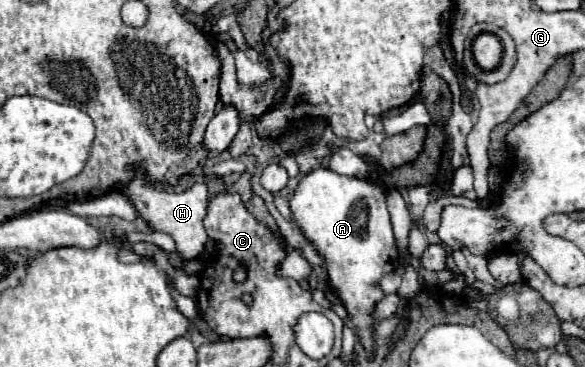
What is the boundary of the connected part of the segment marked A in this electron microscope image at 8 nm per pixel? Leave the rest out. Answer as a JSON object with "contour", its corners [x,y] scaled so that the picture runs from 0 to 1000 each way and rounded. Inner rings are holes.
{"contour":[[[538,458],[511,490],[494,556],[521,649],[538,665],[559,714],[562,768],[600,856],[597,888],[607,894],[621,943],[634,954],[641,937],[634,845],[655,812],[655,796],[641,774],[651,752],[682,730],[658,518],[627,485],[583,480],[566,458]]]}

